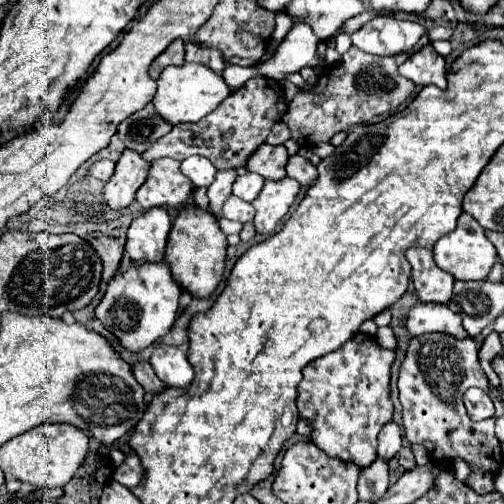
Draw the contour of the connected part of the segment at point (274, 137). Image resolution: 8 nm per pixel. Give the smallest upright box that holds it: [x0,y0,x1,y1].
[267,121,291,145]

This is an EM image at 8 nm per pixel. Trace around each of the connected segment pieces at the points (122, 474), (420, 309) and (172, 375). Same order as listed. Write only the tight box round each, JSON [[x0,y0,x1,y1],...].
[[113,453,145,489],[407,303,467,337],[149,345,193,389]]

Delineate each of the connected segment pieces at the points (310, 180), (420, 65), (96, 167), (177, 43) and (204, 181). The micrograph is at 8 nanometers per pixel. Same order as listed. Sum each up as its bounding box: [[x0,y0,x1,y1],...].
[[287,155,319,187],[399,45,447,89],[89,159,115,181],[149,39,185,79],[181,155,217,187]]

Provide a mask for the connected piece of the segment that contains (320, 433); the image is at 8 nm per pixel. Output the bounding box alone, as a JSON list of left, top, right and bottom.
[297,333,393,467]

